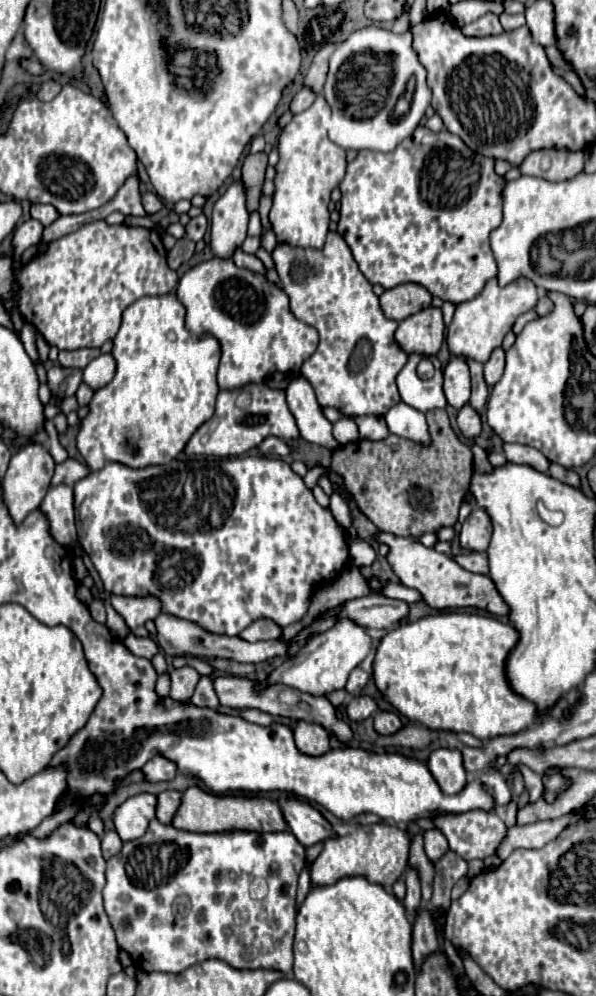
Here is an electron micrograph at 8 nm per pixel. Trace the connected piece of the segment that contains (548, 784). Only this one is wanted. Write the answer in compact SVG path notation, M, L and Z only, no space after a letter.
M551 766L545 770L543 774L543 800L545 802L555 802L567 788L569 788L571 780L563 774L561 766Z

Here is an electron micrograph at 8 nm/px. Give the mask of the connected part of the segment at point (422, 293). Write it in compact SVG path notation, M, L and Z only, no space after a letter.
M413 282L385 290L379 300L381 300L381 308L383 308L385 316L391 320L397 320L397 322L431 306L429 290L425 290L423 286L413 284Z

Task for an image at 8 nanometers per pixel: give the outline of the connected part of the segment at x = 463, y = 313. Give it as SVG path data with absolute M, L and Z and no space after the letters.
M491 278L481 294L477 298L471 298L469 302L461 302L455 308L453 320L447 328L447 346L451 356L455 358L467 358L477 362L487 362L491 352L501 346L505 334L513 328L515 320L535 308L537 304L537 288L529 278L517 278L509 286L499 286L495 278Z

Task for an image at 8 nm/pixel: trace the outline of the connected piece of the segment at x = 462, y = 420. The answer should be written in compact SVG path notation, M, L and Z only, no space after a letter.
M467 404L467 406L463 406L463 408L459 410L457 424L459 424L461 434L463 434L465 438L469 438L469 440L473 440L473 438L477 438L477 436L481 434L481 418L479 418L479 414L471 408L471 404Z

